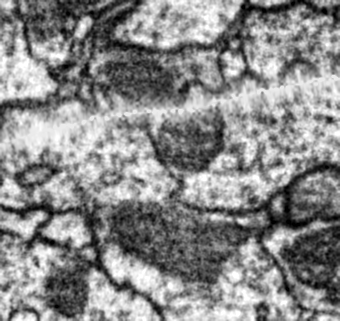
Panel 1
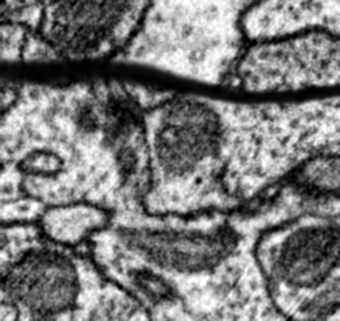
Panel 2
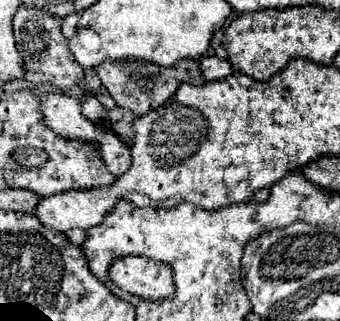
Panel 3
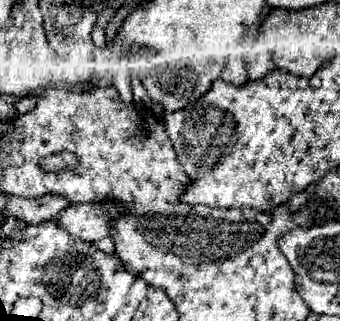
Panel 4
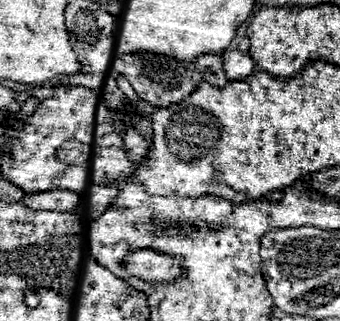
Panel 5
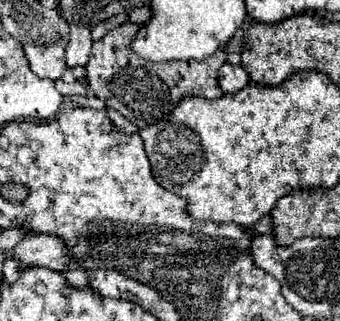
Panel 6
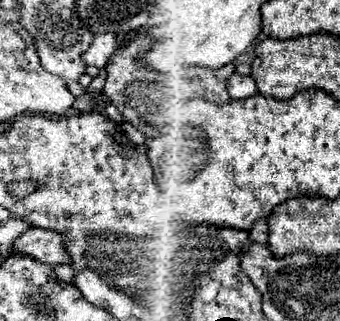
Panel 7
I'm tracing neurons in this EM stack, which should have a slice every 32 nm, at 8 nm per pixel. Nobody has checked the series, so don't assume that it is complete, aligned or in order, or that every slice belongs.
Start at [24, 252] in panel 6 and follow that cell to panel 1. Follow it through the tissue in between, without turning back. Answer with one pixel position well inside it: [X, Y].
[69, 229]

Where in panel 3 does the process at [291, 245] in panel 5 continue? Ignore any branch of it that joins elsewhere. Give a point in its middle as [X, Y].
[292, 278]

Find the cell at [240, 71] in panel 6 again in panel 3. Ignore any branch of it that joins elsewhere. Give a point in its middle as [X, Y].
[215, 70]

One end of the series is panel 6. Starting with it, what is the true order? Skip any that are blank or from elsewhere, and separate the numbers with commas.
6, 7, 1, 4, 2, 5, 3

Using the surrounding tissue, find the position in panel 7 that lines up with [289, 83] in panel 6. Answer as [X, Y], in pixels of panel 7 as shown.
[296, 98]

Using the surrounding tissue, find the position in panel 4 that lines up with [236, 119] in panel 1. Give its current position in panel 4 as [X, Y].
[250, 118]

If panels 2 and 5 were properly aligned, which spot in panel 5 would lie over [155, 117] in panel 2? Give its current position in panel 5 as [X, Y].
[162, 114]

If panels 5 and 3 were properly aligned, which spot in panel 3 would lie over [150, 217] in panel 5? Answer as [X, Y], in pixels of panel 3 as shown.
[139, 229]

